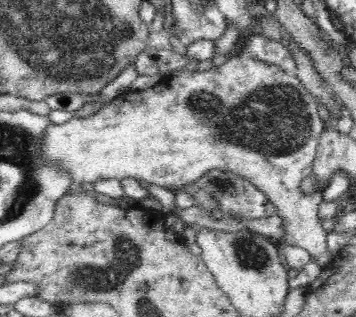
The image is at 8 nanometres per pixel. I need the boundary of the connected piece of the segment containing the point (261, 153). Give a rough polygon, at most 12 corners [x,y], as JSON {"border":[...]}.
{"border":[[237,56],[51,122],[79,184],[173,193],[212,169],[332,260],[301,189],[327,129],[294,74]]}

